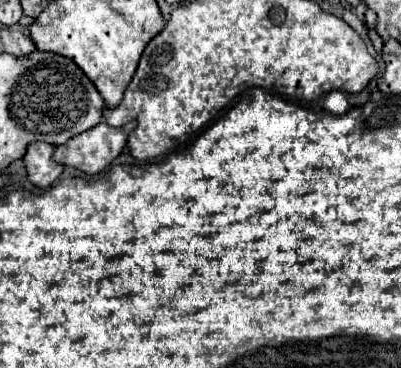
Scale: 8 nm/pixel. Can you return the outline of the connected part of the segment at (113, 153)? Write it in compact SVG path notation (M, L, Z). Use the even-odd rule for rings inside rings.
M101 122L97 128L89 128L87 132L81 132L65 142L65 148L55 146L53 158L65 166L73 166L87 174L97 174L119 156L125 144L127 132L123 128L113 128Z

